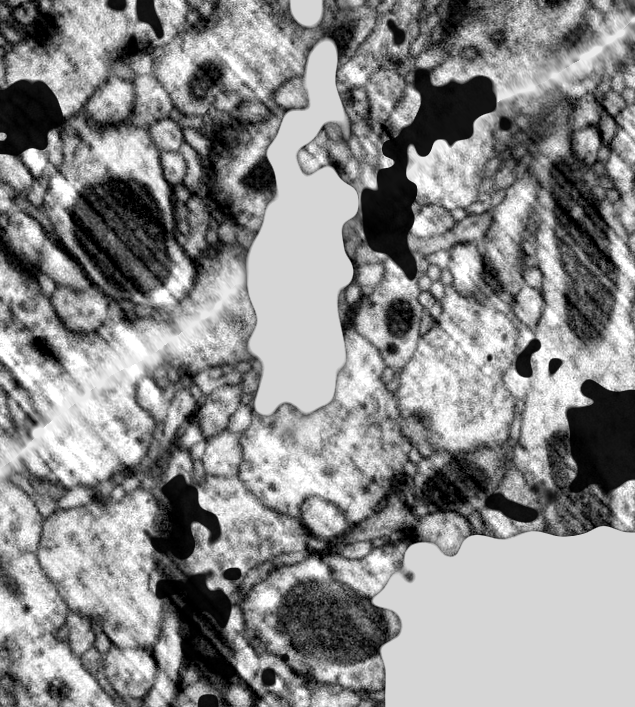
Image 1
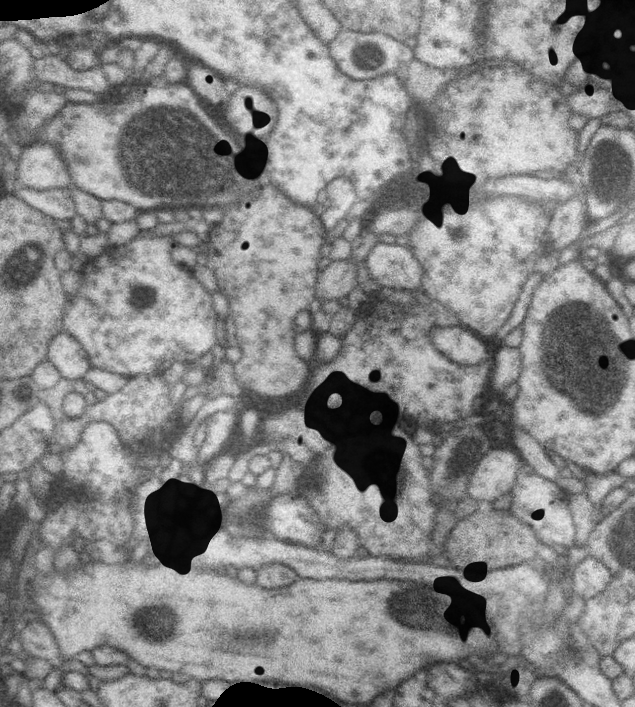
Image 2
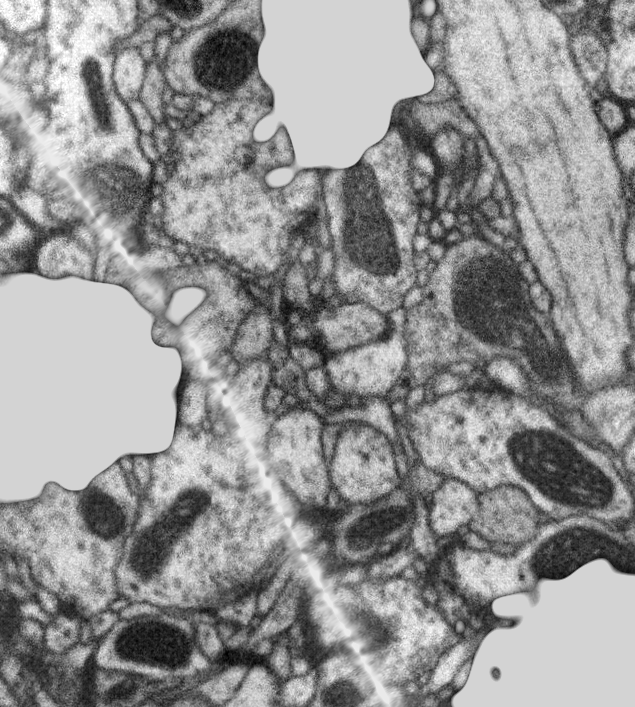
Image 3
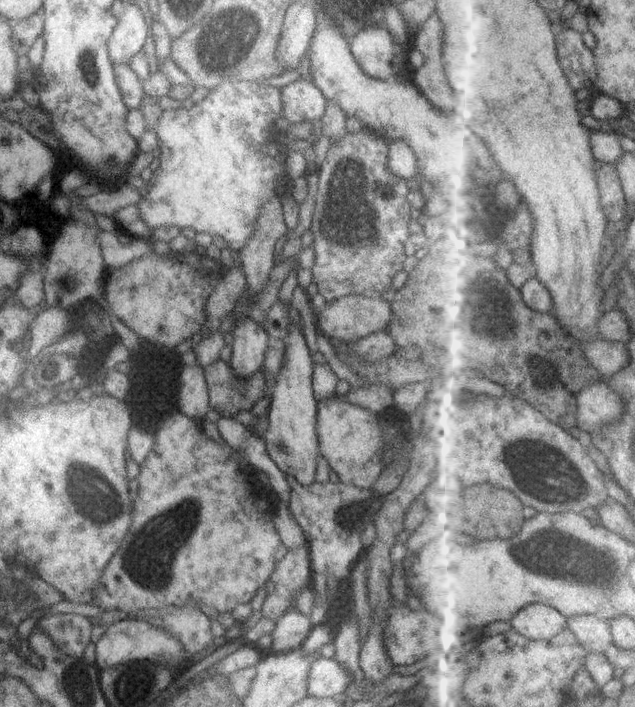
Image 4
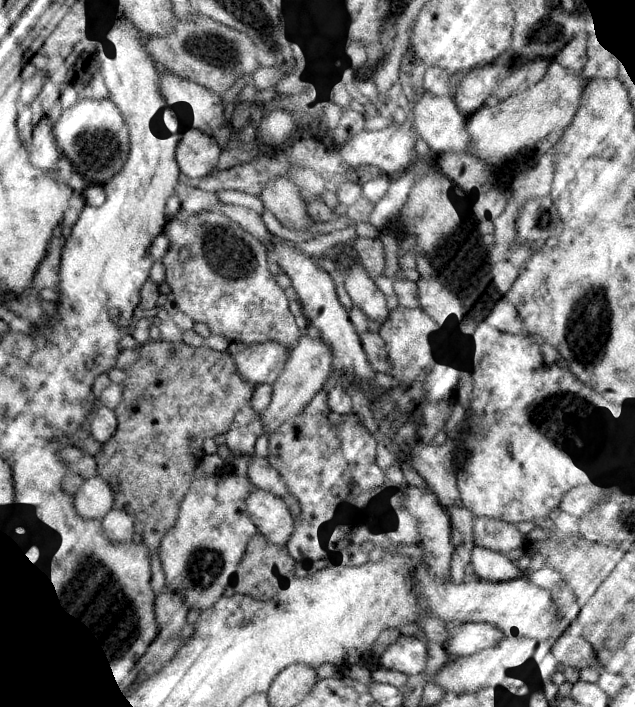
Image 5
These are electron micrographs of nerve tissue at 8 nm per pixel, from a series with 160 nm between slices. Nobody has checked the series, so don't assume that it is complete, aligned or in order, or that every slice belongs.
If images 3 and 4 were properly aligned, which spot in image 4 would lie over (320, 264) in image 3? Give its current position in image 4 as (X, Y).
(315, 248)

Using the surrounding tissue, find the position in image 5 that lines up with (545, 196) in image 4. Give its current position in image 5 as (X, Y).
(35, 347)

